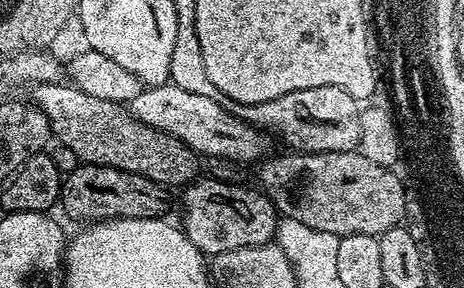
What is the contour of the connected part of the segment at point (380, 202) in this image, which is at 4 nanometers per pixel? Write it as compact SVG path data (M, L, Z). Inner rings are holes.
M356 150L346 152L283 152L277 158L269 157L259 163L259 189L276 205L277 215L293 218L305 231L330 232L340 238L351 234L379 236L388 229L401 225L404 209L408 206L405 196L405 181L400 180L395 169L374 164L366 155Z

